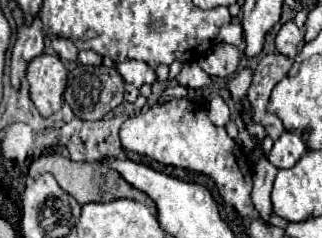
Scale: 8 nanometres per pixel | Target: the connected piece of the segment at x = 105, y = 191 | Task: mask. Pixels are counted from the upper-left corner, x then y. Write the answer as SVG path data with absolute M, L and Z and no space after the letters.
M48 154L48 156L40 156L40 158L32 160L32 164L30 164L30 176L32 178L36 178L36 176L40 176L44 172L50 172L52 176L56 176L56 180L60 180L60 188L64 188L66 192L72 192L72 196L76 198L78 204L132 198L136 202L146 204L150 208L150 212L156 214L156 204L144 192L140 192L134 186L130 186L118 172L114 172L108 166L104 166L102 162L74 162L74 160L64 158L62 154Z

